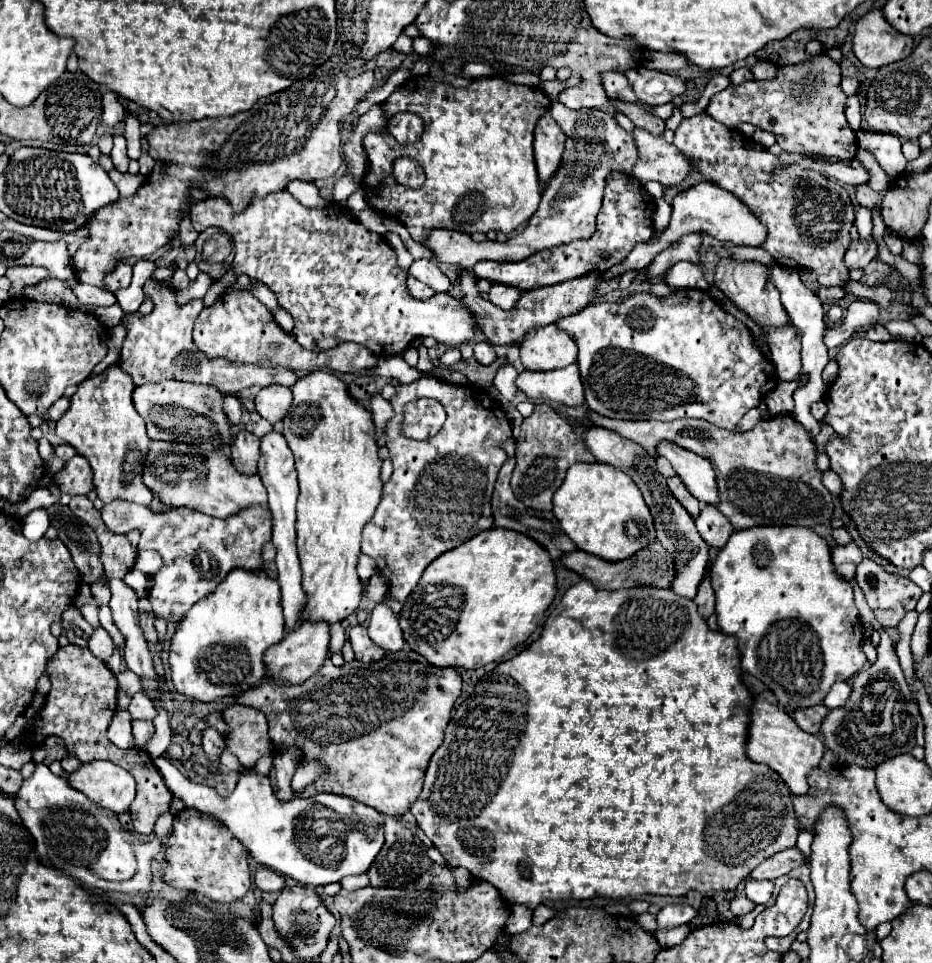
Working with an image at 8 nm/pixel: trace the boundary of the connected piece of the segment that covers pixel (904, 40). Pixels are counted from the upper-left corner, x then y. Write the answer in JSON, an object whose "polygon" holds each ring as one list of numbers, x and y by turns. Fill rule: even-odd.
{"polygon":[[871,10,855,24,853,52,867,68,881,68,885,64,907,58,913,50,911,36,895,32,883,18,881,10]]}

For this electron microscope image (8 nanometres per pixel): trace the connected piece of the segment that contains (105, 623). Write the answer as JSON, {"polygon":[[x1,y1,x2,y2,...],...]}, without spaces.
{"polygon":[[107,604,100,606,99,620,101,620,101,626,111,634,111,638,115,640,115,644,117,644,119,648,123,648,123,646,125,646,125,636,119,632,117,624,113,622,113,614,111,614,111,608,109,608]]}

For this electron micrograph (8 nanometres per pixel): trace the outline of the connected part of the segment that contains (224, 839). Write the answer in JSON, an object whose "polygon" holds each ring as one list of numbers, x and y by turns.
{"polygon":[[185,808,175,816,173,832,167,840,163,878,179,890,199,892,215,902,235,902,251,888,251,872,247,866,247,852,223,824,215,824,209,816]]}

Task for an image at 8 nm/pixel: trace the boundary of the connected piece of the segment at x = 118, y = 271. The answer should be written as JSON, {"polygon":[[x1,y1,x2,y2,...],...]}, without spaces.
{"polygon":[[119,262,111,272,105,274,105,278,103,278,103,286,105,286,107,290,111,290,111,292,123,290,123,288,127,288,127,286,131,284,131,272,133,272,131,264,127,264,127,262]]}

